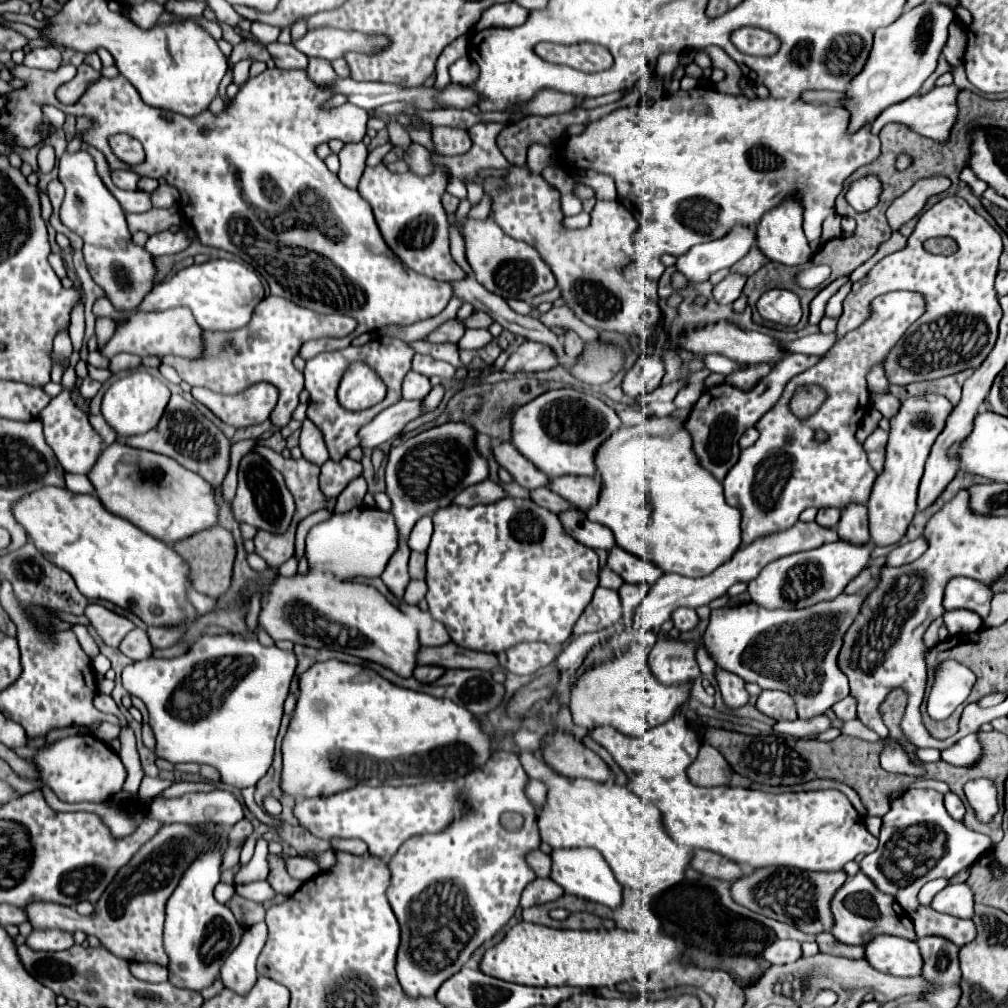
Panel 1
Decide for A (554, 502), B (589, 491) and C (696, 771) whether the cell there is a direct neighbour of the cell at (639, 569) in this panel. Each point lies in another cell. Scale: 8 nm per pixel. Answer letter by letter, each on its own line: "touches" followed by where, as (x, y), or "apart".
A: apart
B: apart
C: apart

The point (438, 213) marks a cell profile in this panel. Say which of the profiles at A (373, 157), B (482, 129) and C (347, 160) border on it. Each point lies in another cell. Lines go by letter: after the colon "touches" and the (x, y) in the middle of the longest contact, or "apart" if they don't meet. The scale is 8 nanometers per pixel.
A: touches (375, 165)
B: touches (448, 169)
C: touches (360, 178)

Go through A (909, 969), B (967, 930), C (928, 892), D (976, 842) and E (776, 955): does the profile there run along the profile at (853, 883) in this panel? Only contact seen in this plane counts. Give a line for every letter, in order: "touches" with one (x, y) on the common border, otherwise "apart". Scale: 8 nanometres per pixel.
A: touches (877, 935)
B: touches (912, 926)
C: apart
D: touches (884, 892)
E: apart

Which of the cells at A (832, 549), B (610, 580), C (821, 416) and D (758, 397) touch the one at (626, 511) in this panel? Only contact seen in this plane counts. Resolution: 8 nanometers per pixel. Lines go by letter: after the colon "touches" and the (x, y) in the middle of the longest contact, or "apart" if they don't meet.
A: apart
B: apart
C: touches (735, 508)
D: touches (697, 455)

